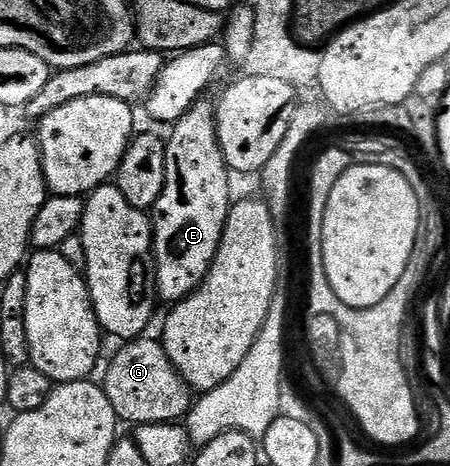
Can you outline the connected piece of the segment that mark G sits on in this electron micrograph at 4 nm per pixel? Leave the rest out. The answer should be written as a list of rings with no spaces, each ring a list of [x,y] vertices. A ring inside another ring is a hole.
[[[140,336],[122,343],[123,346],[111,358],[107,375],[101,379],[105,396],[113,404],[113,412],[120,423],[131,422],[132,427],[141,424],[178,423],[186,419],[193,405],[193,391],[187,381],[173,368],[162,341],[155,342],[148,336]]]

